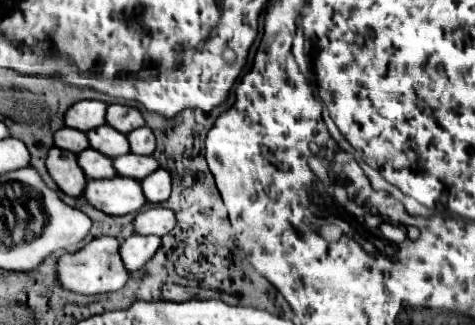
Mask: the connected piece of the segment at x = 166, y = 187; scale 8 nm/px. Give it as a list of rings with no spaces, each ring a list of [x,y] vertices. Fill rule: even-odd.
[[[165,168],[155,170],[141,184],[143,184],[143,192],[147,196],[147,202],[159,204],[171,196],[171,174]]]

